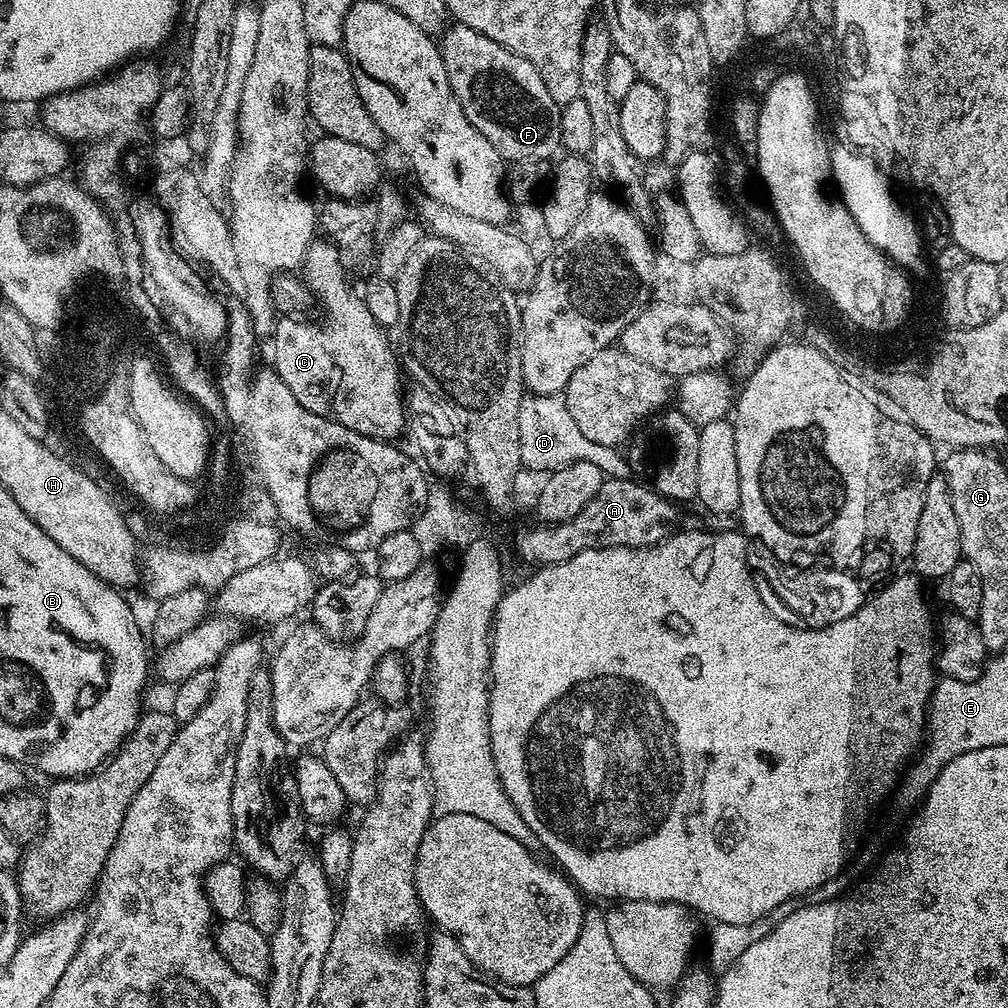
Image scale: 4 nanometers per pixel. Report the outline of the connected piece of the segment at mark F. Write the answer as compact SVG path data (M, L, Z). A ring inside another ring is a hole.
M459 22L443 33L442 55L450 86L466 118L501 158L508 162L551 161L557 155L555 152L561 147L561 109L550 98L538 70L526 58Z

